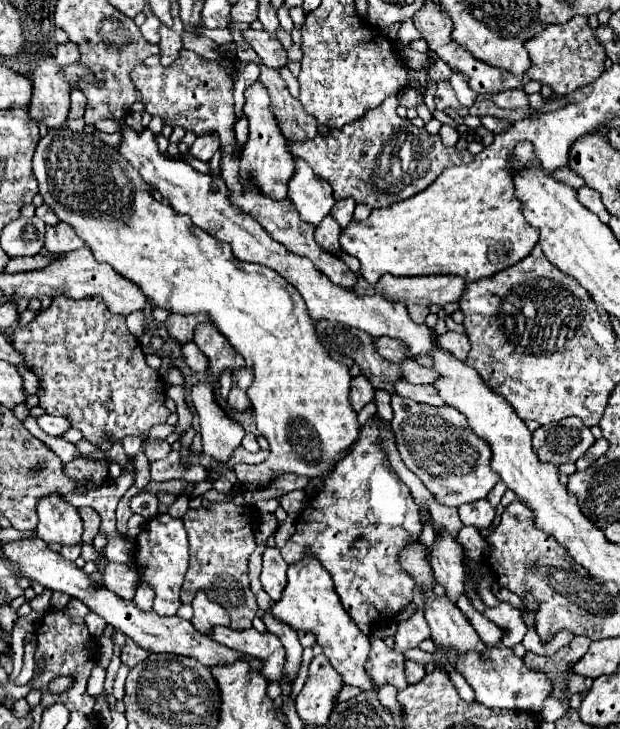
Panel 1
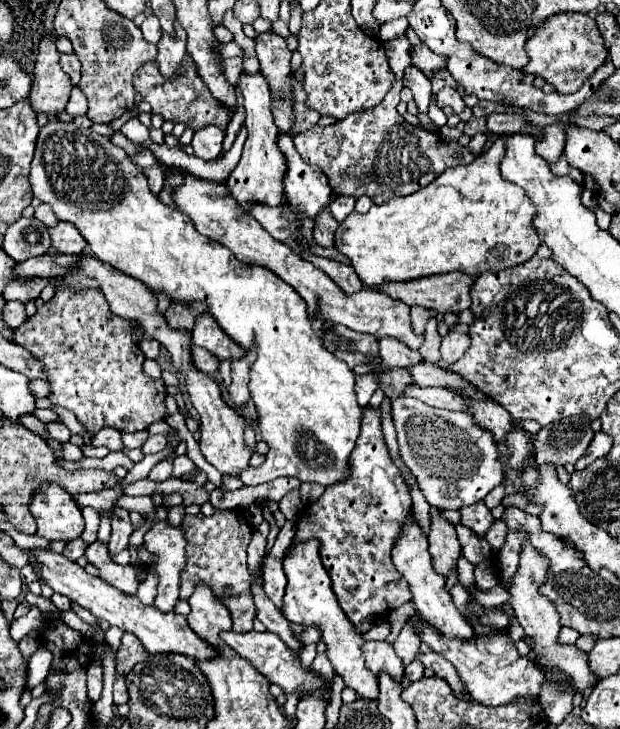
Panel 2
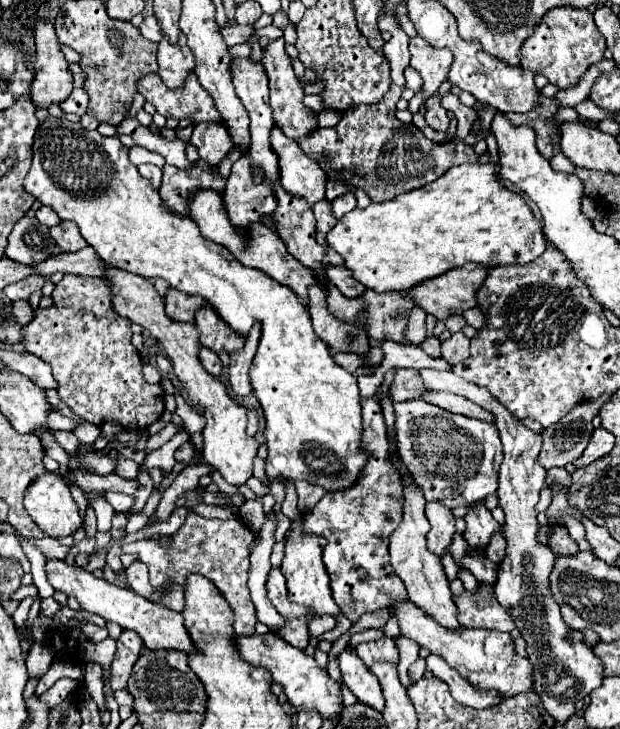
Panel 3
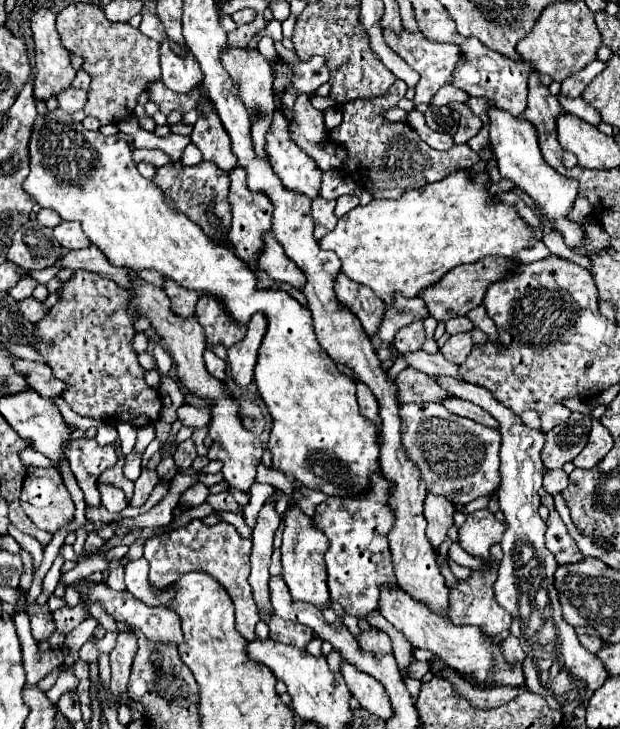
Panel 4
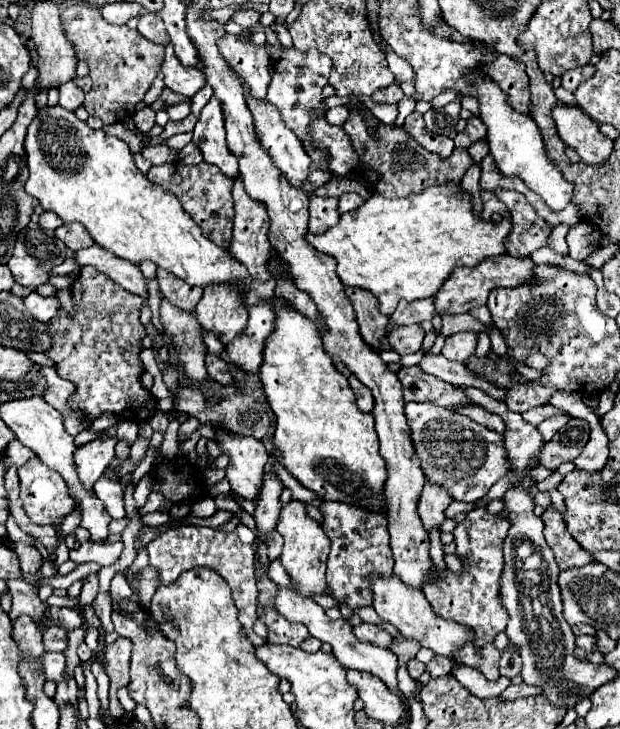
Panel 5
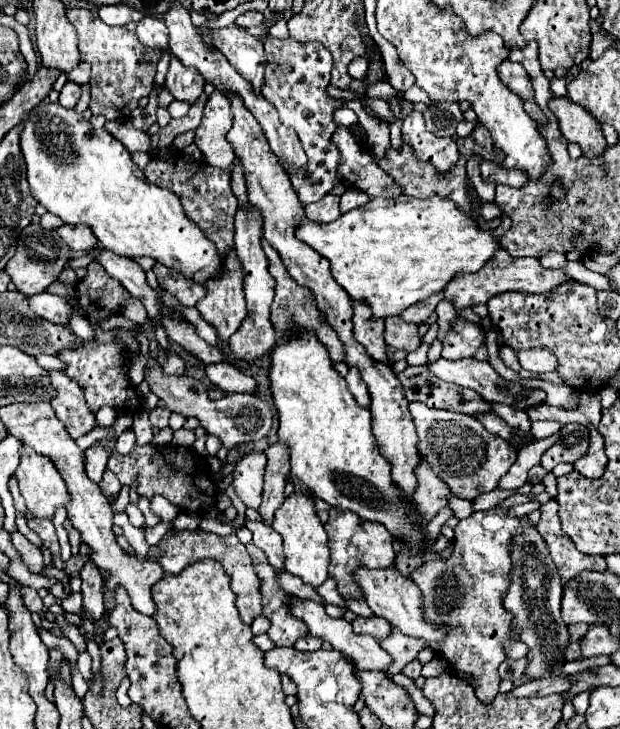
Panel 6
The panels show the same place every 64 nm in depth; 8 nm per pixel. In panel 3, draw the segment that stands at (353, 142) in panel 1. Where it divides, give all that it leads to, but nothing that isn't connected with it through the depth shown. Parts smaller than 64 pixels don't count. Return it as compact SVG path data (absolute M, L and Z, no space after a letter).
M390 14L380 16L378 26L392 32L392 38L382 48L392 66L392 88L378 104L346 110L336 126L316 128L312 130L312 134L306 134L296 142L300 150L306 152L306 156L310 156L320 164L320 168L324 168L330 180L338 180L346 186L364 190L372 198L372 202L386 202L404 192L434 182L452 166L478 162L478 156L472 146L460 140L450 140L448 144L432 144L432 140L426 140L426 136L414 124L404 124L396 118L396 102L400 100L400 94L404 90L404 68L410 60L410 38L402 28L398 28L398 20Z

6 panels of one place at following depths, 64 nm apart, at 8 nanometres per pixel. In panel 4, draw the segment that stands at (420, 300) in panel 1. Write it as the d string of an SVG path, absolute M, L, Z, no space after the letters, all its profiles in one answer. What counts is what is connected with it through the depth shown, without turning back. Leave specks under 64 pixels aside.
M490 256L473 264L456 266L452 268L452 272L448 272L448 276L444 276L444 280L438 280L436 284L432 284L432 288L424 288L424 292L420 292L420 298L424 300L430 316L436 318L438 322L446 322L450 318L464 316L468 310L482 304L486 286L490 282L502 278L506 272L510 272L518 264L521 262L506 260L506 258L499 256Z

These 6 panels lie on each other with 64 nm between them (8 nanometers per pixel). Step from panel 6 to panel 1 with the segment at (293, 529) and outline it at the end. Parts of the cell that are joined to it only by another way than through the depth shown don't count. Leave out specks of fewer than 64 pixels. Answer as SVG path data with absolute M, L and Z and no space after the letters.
M308 556L302 562L288 566L288 584L282 592L282 598L272 604L272 616L294 630L312 632L316 636L316 642L328 656L330 664L342 674L344 684L352 684L362 690L372 688L364 670L370 652L370 640L356 628L348 612L344 612L344 606L336 596L330 572L324 570L316 558Z

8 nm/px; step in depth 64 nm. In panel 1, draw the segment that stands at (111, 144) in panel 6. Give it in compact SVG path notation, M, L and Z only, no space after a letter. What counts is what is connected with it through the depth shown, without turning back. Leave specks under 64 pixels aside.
M68 124L48 130L48 134L40 138L34 154L34 174L44 202L62 222L68 222L76 230L90 246L96 260L110 264L116 272L136 282L154 308L176 314L208 314L210 322L232 348L244 356L246 366L252 368L254 382L248 388L248 398L252 402L258 432L270 442L270 456L262 464L266 472L272 472L236 474L236 478L242 484L268 484L286 472L308 478L328 474L334 468L336 456L358 436L356 412L348 400L352 376L348 366L334 362L320 344L302 296L278 272L236 260L228 244L208 236L208 232L200 232L188 216L180 216L168 204L152 198L148 184L128 160L124 160L116 148L96 140L90 132L72 132Z

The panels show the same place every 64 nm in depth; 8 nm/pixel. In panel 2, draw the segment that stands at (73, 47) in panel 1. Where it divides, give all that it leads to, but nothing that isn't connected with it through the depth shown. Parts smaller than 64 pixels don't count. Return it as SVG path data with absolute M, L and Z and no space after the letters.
M76 52L60 54L60 66L70 74L72 82L74 82L74 84L78 84L78 80L80 80L80 62L78 62Z

